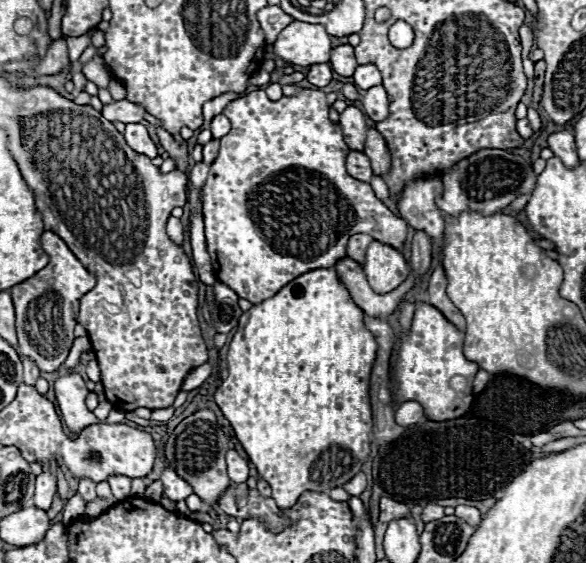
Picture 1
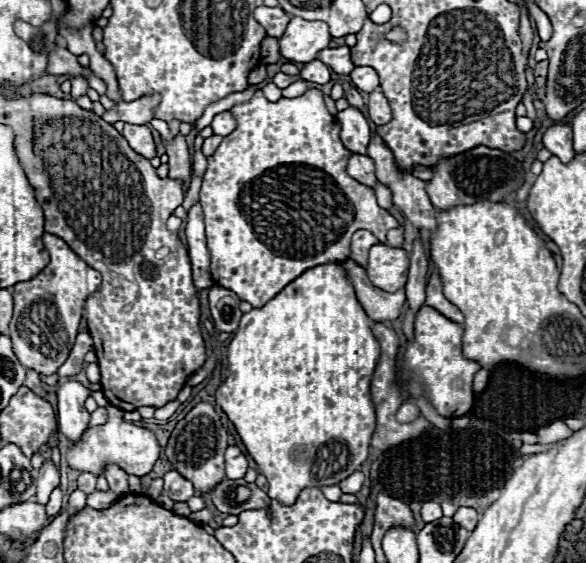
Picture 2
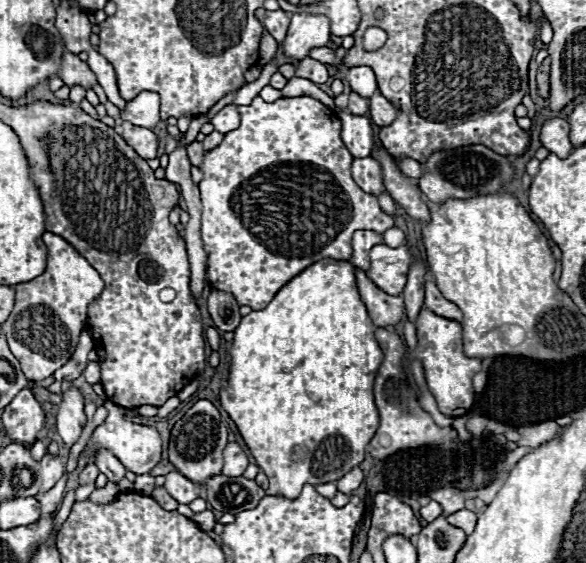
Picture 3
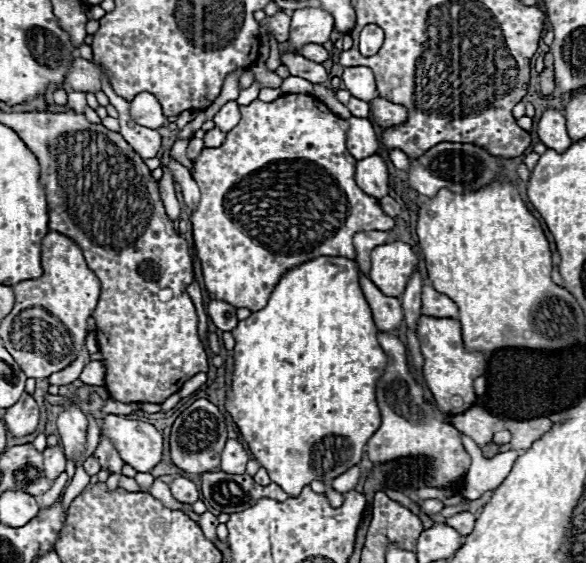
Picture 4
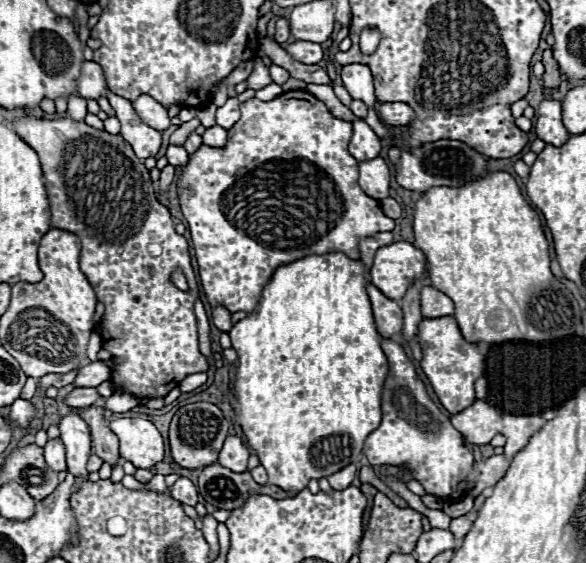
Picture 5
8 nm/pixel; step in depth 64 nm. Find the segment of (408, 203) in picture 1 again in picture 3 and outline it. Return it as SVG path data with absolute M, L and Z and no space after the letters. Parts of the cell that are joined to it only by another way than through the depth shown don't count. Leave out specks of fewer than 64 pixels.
M374 148L372 156L382 164L382 174L384 174L384 186L388 190L388 194L396 200L396 204L400 204L414 220L428 220L428 206L426 202L420 198L420 190L418 184L406 176L402 176L402 172L396 168L394 158L384 150L384 148Z

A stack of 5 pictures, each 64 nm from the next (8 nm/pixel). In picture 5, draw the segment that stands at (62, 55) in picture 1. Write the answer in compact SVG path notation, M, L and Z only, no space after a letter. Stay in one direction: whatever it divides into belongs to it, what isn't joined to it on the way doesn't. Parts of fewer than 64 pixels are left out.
M86 60L82 64L82 74L78 78L78 92L86 100L90 100L90 98L98 100L100 96L106 96L110 92L102 66L98 66L92 60Z

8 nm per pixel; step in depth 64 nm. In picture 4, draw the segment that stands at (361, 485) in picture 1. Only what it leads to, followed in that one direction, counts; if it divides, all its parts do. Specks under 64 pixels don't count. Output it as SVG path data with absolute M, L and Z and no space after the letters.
M352 466L350 470L346 470L346 474L340 474L338 478L332 480L332 488L336 492L348 492L358 484L358 478L360 478L360 468Z

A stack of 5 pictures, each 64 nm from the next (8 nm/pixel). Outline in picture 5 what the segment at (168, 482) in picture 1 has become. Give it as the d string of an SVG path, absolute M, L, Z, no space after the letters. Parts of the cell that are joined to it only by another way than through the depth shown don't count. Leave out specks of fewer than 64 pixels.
M178 478L174 486L170 486L170 494L174 500L186 506L196 506L198 504L198 490L188 478Z

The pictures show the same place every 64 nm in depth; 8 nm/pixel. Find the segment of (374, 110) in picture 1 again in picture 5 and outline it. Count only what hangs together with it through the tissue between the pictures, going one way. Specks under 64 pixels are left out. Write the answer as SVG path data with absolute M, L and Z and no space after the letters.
M378 102L376 110L388 126L406 126L416 120L416 112L404 102Z

